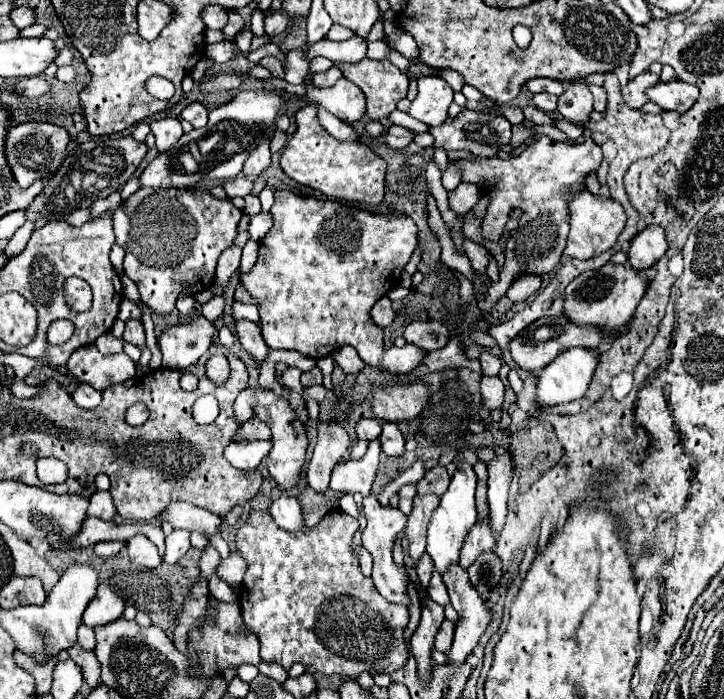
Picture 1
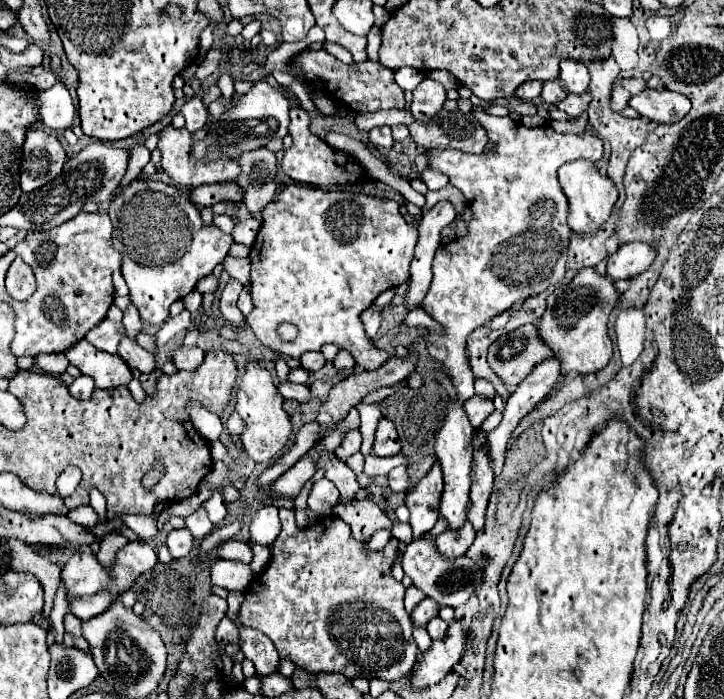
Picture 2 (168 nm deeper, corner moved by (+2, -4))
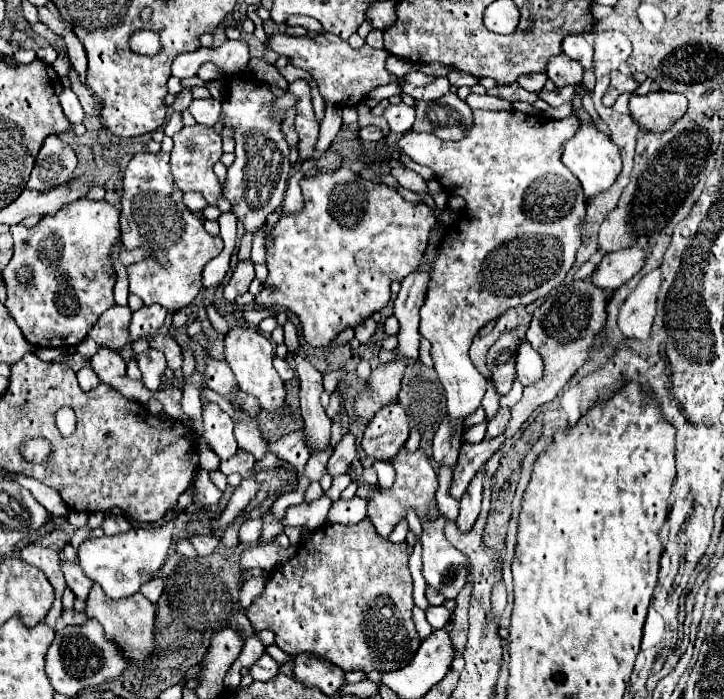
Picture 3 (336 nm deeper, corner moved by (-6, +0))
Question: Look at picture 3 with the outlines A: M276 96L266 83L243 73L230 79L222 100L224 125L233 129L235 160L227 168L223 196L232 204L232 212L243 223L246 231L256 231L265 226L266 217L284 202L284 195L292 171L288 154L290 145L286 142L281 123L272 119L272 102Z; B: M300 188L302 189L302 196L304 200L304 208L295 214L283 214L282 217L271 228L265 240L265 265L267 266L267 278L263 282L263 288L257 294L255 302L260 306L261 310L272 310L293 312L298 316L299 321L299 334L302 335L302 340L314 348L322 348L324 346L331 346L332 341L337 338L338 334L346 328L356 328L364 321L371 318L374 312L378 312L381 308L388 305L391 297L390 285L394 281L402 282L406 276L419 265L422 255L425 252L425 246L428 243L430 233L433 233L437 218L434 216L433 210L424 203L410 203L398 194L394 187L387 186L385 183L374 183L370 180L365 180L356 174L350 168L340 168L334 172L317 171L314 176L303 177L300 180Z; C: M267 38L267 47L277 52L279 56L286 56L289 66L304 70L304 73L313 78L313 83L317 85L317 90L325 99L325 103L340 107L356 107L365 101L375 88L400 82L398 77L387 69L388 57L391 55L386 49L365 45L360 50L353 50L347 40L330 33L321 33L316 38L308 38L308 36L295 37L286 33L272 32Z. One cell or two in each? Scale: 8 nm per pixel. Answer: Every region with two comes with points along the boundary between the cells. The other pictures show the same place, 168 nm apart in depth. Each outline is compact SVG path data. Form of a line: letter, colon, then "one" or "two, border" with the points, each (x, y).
A: one
B: one
C: one

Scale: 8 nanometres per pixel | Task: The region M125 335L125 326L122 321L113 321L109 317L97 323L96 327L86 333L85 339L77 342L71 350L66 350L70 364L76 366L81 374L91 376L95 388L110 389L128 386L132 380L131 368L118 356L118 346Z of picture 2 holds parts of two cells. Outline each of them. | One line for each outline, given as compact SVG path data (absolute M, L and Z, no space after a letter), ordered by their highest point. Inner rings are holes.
M107 317L104 318L104 321L97 323L92 330L89 330L85 339L98 350L108 354L116 354L124 335L125 326L122 321L113 321Z
M80 340L71 350L66 350L70 364L76 366L81 374L91 376L95 388L110 389L128 386L132 380L131 368L118 354L108 354Z

